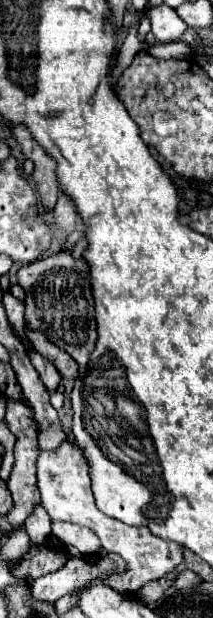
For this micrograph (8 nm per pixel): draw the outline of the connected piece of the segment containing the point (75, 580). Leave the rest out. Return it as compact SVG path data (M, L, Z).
M108 554L106 560L102 558L102 560L88 564L82 558L74 556L54 574L46 574L42 578L36 578L30 584L30 594L42 602L56 602L58 598L70 594L78 586L82 586L94 578L102 578L104 572L112 572L112 570L114 572L122 570L120 558L114 558Z

